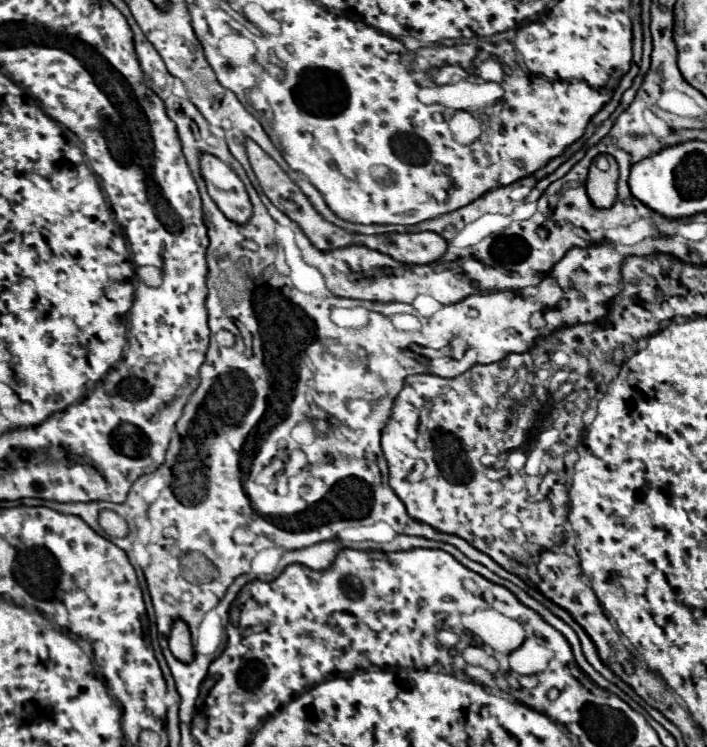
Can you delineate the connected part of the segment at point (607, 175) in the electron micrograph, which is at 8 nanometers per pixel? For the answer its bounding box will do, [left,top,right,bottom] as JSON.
[586,156,618,208]

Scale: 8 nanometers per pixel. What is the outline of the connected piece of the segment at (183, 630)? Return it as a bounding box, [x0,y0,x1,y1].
[168,622,194,664]

